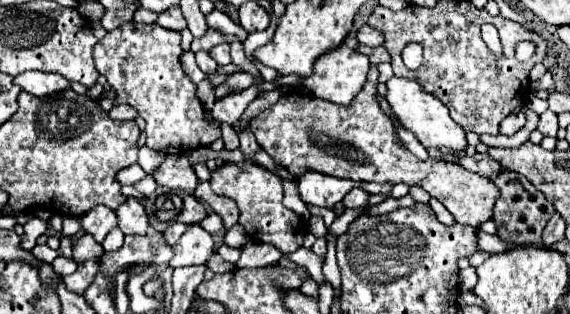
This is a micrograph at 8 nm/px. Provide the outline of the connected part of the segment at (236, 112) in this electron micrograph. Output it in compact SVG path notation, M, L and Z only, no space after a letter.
M264 80L260 86L250 86L250 88L246 88L244 92L224 96L222 100L218 100L218 102L214 104L214 108L212 108L212 118L214 118L216 122L226 122L226 124L234 126L234 124L240 120L242 112L248 108L248 104L262 94L260 90L266 92L266 90L274 90L275 88L276 82L266 82L266 80Z

